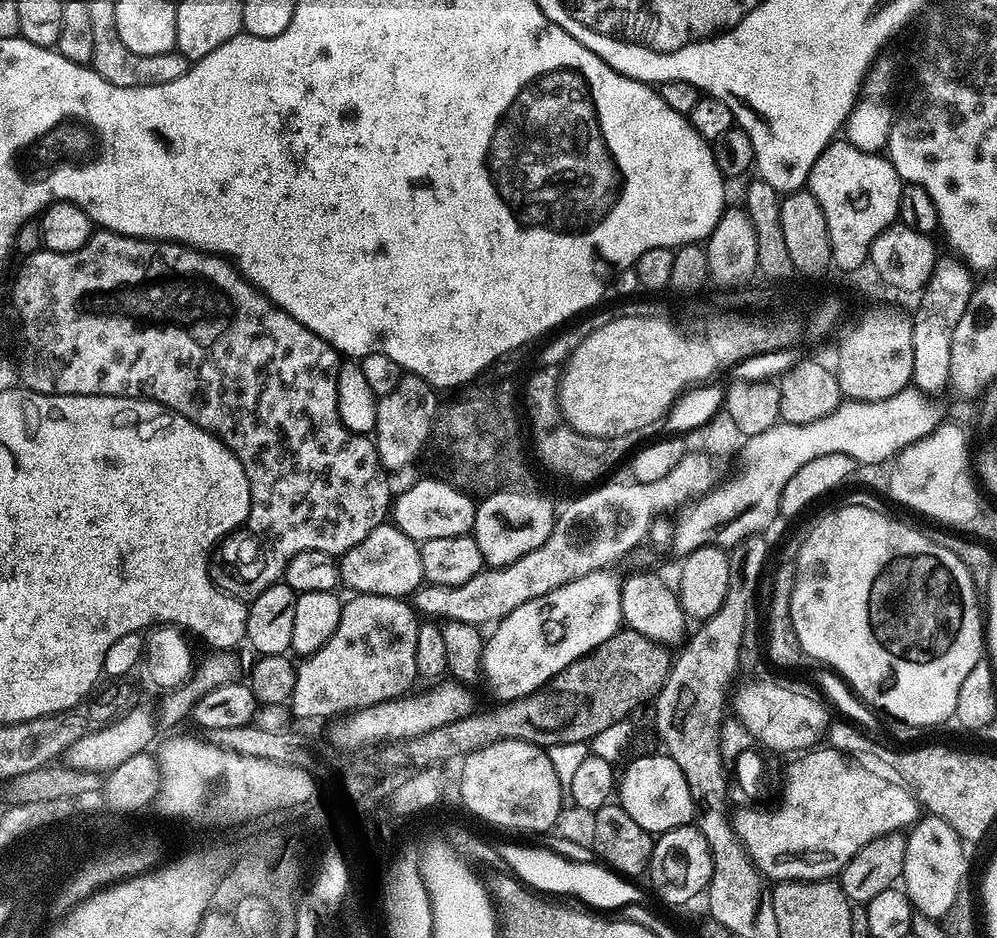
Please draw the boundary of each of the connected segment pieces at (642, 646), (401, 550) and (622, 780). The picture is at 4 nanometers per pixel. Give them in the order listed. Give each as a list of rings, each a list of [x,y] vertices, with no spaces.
[[[621,629],[595,651],[560,671],[534,694],[505,701],[488,712],[473,712],[426,734],[398,740],[400,756],[414,762],[436,760],[441,763],[448,759],[463,759],[502,740],[526,741],[545,748],[566,742],[590,742],[607,726],[627,719],[632,710],[655,699],[671,668],[672,654],[665,648],[663,643],[648,639],[637,631]]]
[[[385,522],[370,530],[358,546],[351,548],[338,560],[340,578],[343,587],[353,593],[374,594],[375,596],[407,597],[425,583],[422,570],[420,544],[406,535],[403,528],[397,528],[391,522]]]
[[[667,754],[659,755],[640,756],[632,761],[629,759],[623,765],[624,772],[622,768],[622,775],[618,780],[618,804],[642,829],[651,834],[669,832],[692,824],[697,813],[694,798],[690,798],[690,786],[686,786],[686,774],[682,774],[674,758]]]

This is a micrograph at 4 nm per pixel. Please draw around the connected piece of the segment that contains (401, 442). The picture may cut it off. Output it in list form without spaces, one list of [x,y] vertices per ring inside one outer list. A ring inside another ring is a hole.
[[[404,374],[390,394],[377,399],[378,418],[374,439],[381,468],[395,474],[399,468],[414,463],[419,456],[421,459],[432,435],[432,425],[438,411],[436,396],[438,396],[437,389],[431,388],[425,380]]]

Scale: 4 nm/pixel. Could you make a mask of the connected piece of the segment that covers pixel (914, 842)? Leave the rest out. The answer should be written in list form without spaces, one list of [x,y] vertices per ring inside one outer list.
[[[931,814],[921,815],[907,833],[902,887],[908,894],[916,912],[943,921],[944,915],[954,906],[958,890],[965,887],[964,875],[968,872],[968,856],[964,853],[965,841],[942,818]]]

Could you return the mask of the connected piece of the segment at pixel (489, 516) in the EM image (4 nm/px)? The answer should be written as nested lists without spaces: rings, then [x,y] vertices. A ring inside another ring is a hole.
[[[501,490],[483,497],[476,504],[476,517],[470,534],[482,550],[485,565],[493,568],[501,568],[542,546],[542,542],[550,538],[550,530],[556,521],[557,505],[552,505],[536,492],[516,491],[520,490]]]

